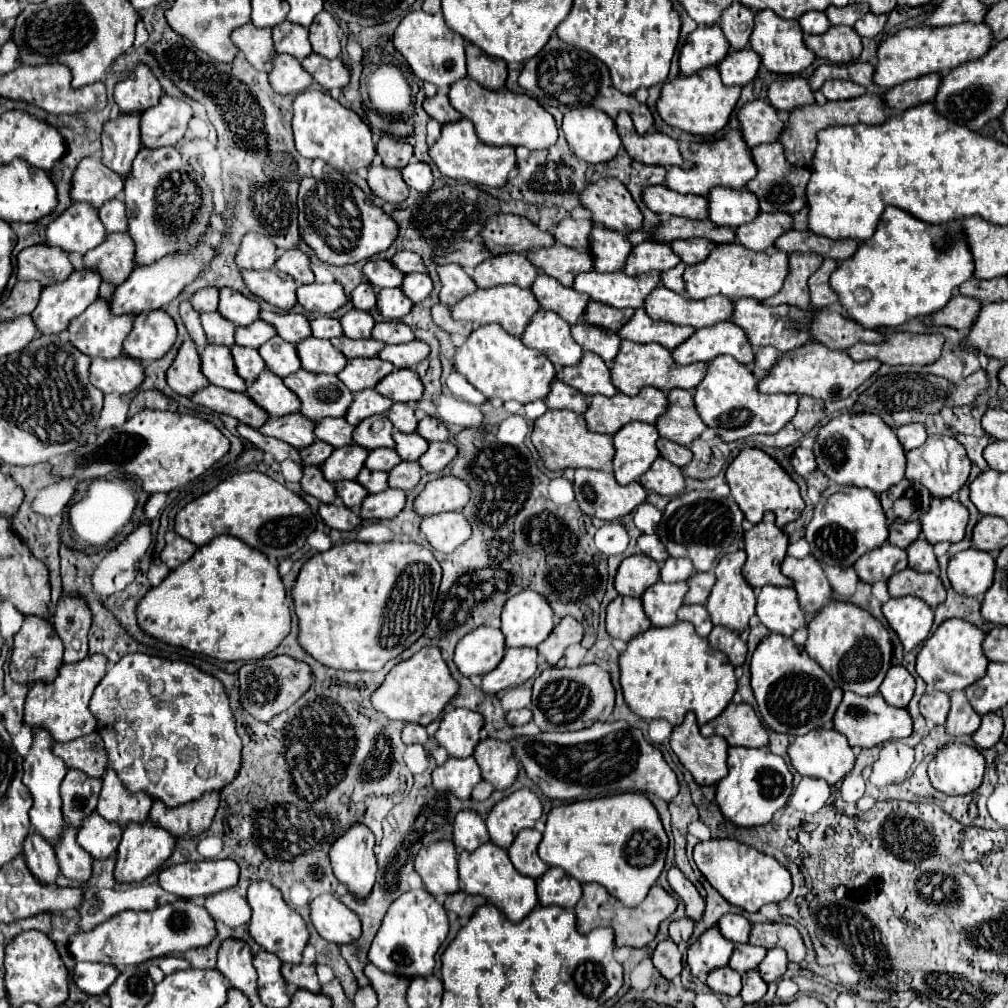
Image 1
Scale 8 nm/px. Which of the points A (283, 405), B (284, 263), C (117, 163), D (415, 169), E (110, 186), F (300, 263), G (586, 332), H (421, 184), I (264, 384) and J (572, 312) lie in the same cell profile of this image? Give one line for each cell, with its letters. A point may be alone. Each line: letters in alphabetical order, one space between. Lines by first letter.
A I
B F
C
D H
E
G
J

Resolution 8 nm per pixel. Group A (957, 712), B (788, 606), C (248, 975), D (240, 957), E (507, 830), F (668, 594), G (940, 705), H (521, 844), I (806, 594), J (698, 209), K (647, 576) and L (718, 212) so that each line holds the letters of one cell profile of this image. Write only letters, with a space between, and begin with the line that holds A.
A
B
C D
E
F
G
H
I
J
K
L

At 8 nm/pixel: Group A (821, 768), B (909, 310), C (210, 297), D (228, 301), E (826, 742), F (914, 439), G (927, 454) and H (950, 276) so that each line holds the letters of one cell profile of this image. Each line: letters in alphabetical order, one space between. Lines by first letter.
A E
B H
C
D
F
G

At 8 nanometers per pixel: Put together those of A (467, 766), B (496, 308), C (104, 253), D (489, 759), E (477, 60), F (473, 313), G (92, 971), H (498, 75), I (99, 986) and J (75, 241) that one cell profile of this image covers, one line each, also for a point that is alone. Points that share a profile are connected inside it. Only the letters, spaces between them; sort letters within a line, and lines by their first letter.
A
B F
C
D
E H
G I
J

